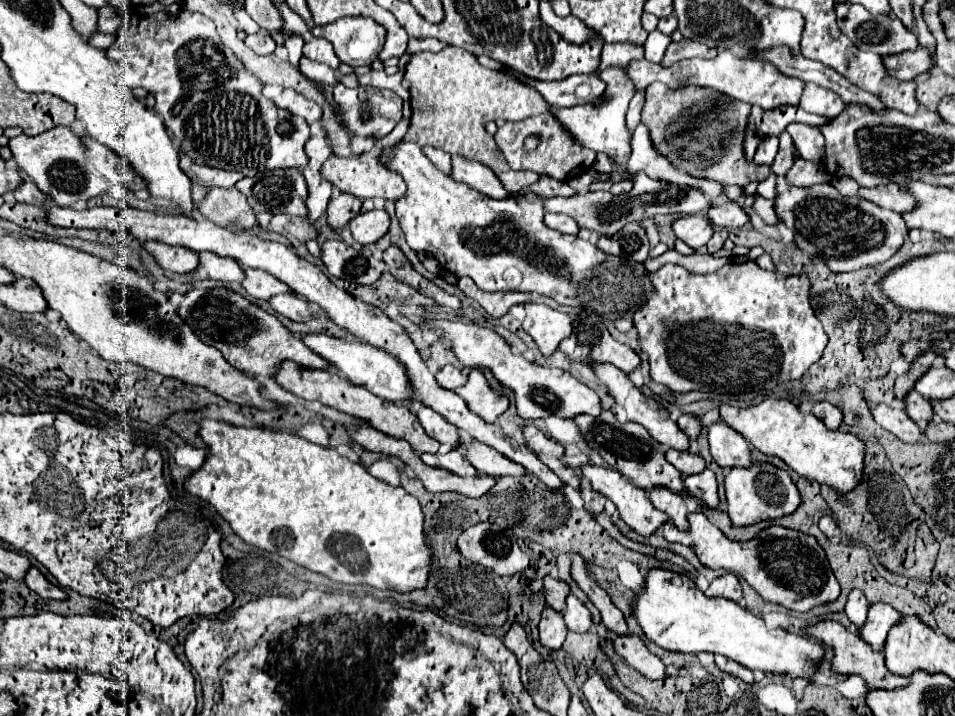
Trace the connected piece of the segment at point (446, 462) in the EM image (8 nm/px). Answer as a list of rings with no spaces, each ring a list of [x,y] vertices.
[[[450,450],[446,454],[422,454],[420,458],[428,466],[444,468],[444,470],[450,470],[450,472],[454,472],[458,476],[472,476],[472,474],[476,474],[476,468],[468,462],[468,458],[460,450]]]

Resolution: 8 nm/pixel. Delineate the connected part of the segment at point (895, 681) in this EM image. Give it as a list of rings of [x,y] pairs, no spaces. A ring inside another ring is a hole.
[[[824,620],[824,622],[818,622],[816,626],[810,626],[808,628],[808,634],[814,636],[816,640],[824,642],[826,646],[834,648],[834,660],[832,660],[834,672],[840,672],[840,674],[860,674],[868,682],[868,686],[872,690],[894,690],[894,688],[904,688],[904,686],[910,684],[910,678],[892,674],[886,668],[886,662],[884,662],[884,654],[882,652],[872,650],[862,638],[858,638],[852,632],[848,632],[846,626],[834,622],[834,620]]]

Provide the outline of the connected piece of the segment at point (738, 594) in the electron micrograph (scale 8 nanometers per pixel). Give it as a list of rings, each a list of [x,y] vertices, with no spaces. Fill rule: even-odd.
[[[724,574],[724,576],[716,578],[704,594],[706,596],[722,596],[722,598],[740,602],[742,600],[742,586],[740,586],[740,580],[736,574]]]

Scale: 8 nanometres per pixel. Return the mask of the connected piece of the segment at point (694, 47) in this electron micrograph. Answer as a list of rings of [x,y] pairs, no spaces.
[[[680,40],[680,42],[670,42],[666,54],[664,54],[664,60],[660,62],[662,66],[670,66],[670,64],[676,64],[680,60],[686,60],[686,58],[714,58],[716,56],[716,50],[700,44],[700,42],[694,42],[694,40]]]

